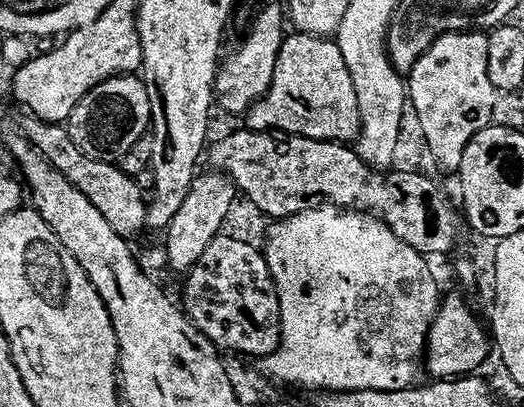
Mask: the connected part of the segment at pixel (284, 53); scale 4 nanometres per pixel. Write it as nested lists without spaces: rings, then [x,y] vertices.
[[[287,34],[282,40],[272,83],[266,95],[262,96],[248,112],[249,130],[281,133],[286,137],[299,135],[301,139],[319,139],[325,143],[333,141],[345,144],[347,141],[357,140],[360,134],[360,120],[354,78],[352,73],[348,73],[348,65],[344,65],[344,57],[337,42],[330,37],[293,34]]]

